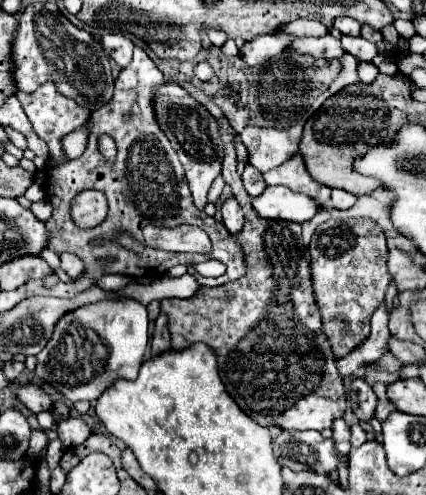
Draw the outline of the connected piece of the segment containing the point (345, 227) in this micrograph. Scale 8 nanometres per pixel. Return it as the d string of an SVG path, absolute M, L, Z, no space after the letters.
M368 218L328 220L320 224L310 242L310 270L314 298L322 314L322 330L340 360L370 336L370 318L382 304L390 274L386 270L386 238Z

